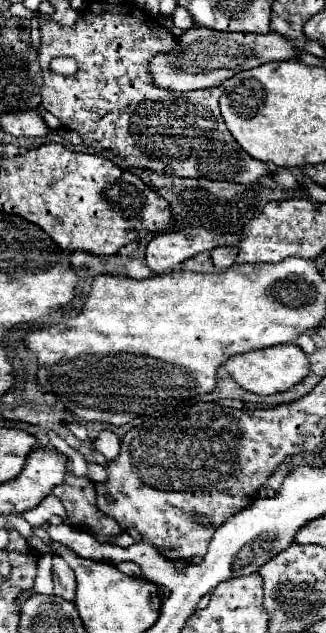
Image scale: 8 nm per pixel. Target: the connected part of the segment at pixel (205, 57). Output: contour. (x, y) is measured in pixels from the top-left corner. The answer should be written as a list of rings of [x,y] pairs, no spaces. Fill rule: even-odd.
[[[192,28],[184,36],[178,38],[178,50],[172,54],[160,54],[152,60],[150,72],[154,76],[156,86],[168,90],[202,90],[222,84],[224,80],[232,78],[240,70],[250,70],[266,62],[282,62],[282,60],[296,60],[300,54],[298,46],[276,34],[230,34],[230,32],[216,32],[208,28]]]

